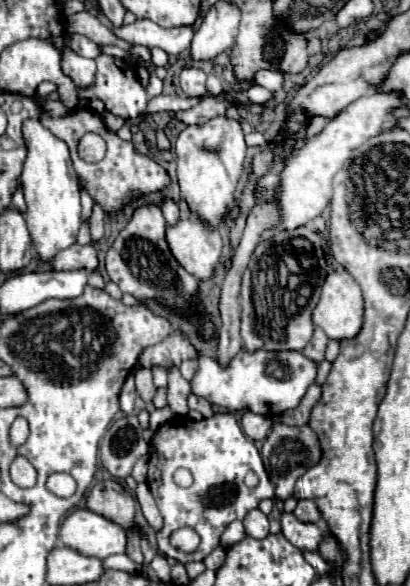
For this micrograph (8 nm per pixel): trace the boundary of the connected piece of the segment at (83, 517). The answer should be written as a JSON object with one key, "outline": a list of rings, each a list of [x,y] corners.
{"outline":[[[76,510],[66,516],[60,526],[60,538],[64,546],[96,558],[124,554],[128,544],[126,528],[90,510]]]}

